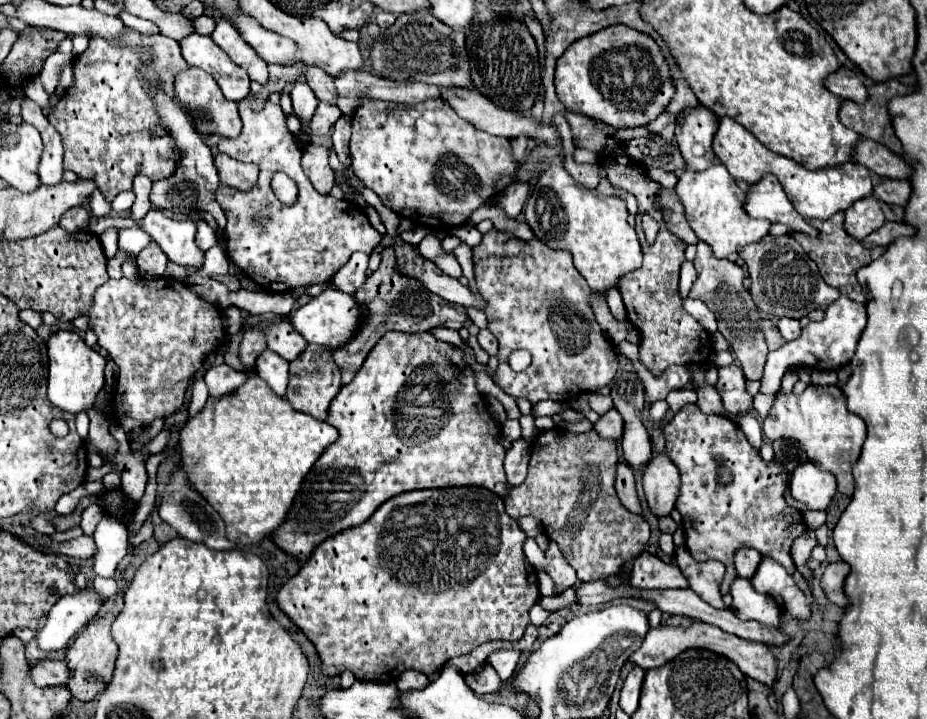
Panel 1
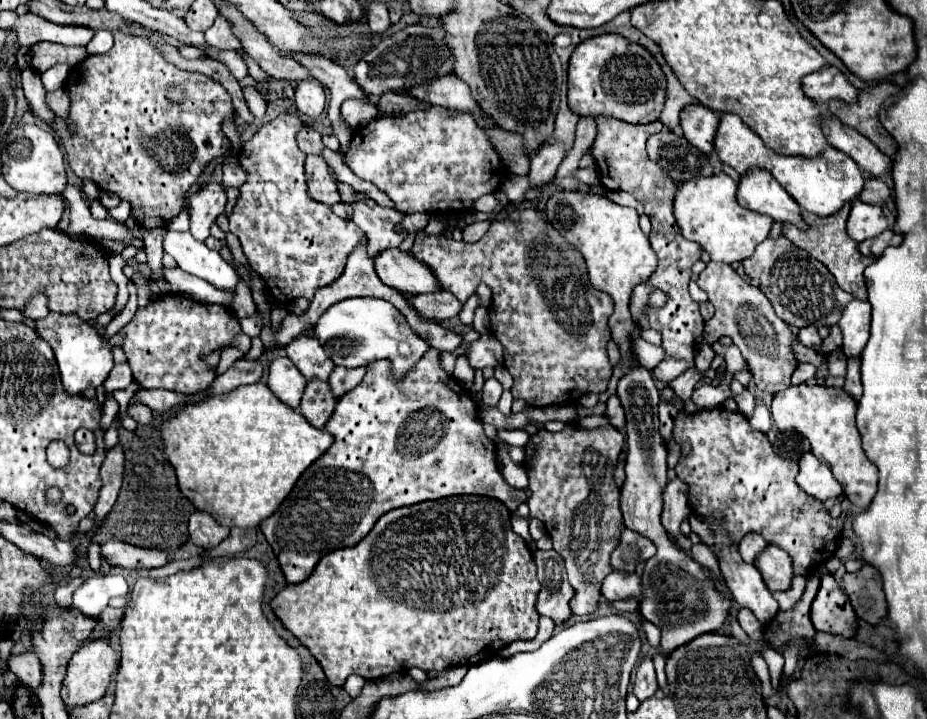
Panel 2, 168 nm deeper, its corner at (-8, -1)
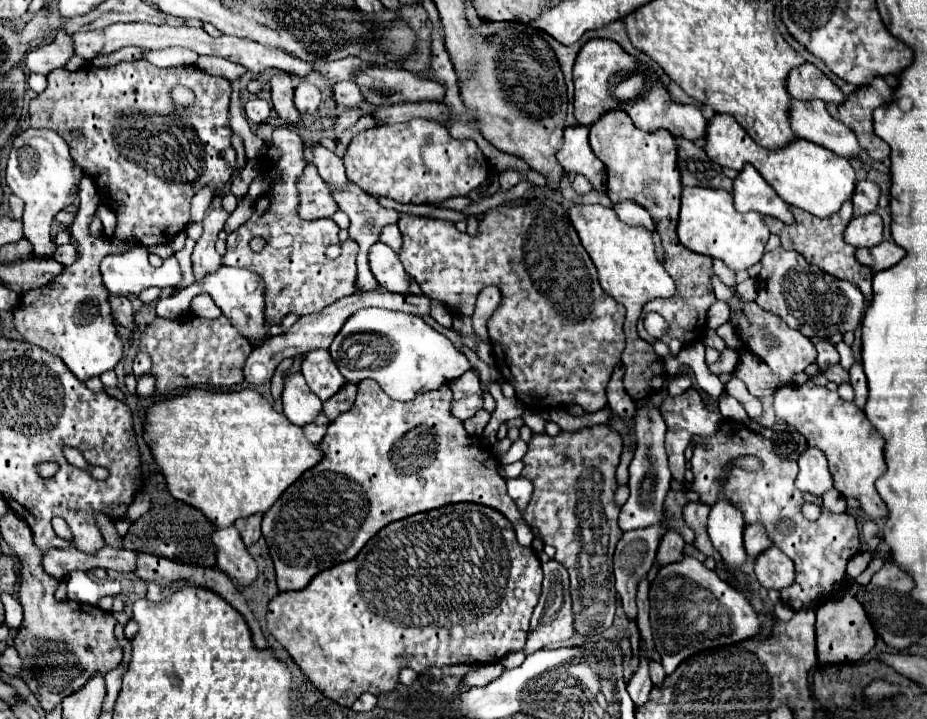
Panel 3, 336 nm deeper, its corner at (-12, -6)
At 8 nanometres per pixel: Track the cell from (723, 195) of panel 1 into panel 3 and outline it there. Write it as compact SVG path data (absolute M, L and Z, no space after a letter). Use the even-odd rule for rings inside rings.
M684 188L682 190L682 208L678 218L678 240L692 252L704 254L710 258L720 258L734 272L748 270L760 262L764 246L770 238L766 224L760 214L740 214L734 208L732 194L726 190L714 188Z

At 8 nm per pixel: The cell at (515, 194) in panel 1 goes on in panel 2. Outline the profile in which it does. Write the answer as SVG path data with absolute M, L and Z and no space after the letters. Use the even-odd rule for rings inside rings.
M542 145L532 155L532 165L530 165L530 175L528 175L530 187L542 187L550 183L556 177L556 169L562 159L564 159L562 145Z

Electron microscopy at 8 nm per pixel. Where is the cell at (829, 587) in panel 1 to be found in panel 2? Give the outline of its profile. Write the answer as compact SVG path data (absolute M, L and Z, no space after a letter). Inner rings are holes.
M862 565L856 573L844 573L842 585L860 619L876 625L886 617L882 583L878 573L870 569L870 565Z

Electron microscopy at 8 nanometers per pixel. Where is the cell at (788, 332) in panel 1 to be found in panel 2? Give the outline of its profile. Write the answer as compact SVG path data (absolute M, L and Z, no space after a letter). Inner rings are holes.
M808 325L808 327L804 327L804 329L800 329L798 331L798 341L802 343L802 345L806 345L806 347L812 347L812 349L820 349L820 343L822 343L822 339L820 339L820 335L818 335L818 331L816 331L816 327L812 327L812 325Z

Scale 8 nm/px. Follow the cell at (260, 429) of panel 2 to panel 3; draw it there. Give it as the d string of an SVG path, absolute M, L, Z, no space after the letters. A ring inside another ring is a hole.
M184 388L182 394L154 402L146 408L144 440L166 478L170 494L204 510L218 528L232 526L234 520L248 514L268 512L280 494L322 458L320 450L304 438L302 428L288 422L284 414L278 414L256 390L214 392L204 388Z

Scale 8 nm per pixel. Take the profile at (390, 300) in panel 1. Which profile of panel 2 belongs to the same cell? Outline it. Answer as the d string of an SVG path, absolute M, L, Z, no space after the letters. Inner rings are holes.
M366 365L362 367L356 367L356 369L346 369L346 367L334 367L328 383L332 385L332 391L334 391L334 397L342 397L344 393L348 393L350 389L354 389L362 377L366 375Z

